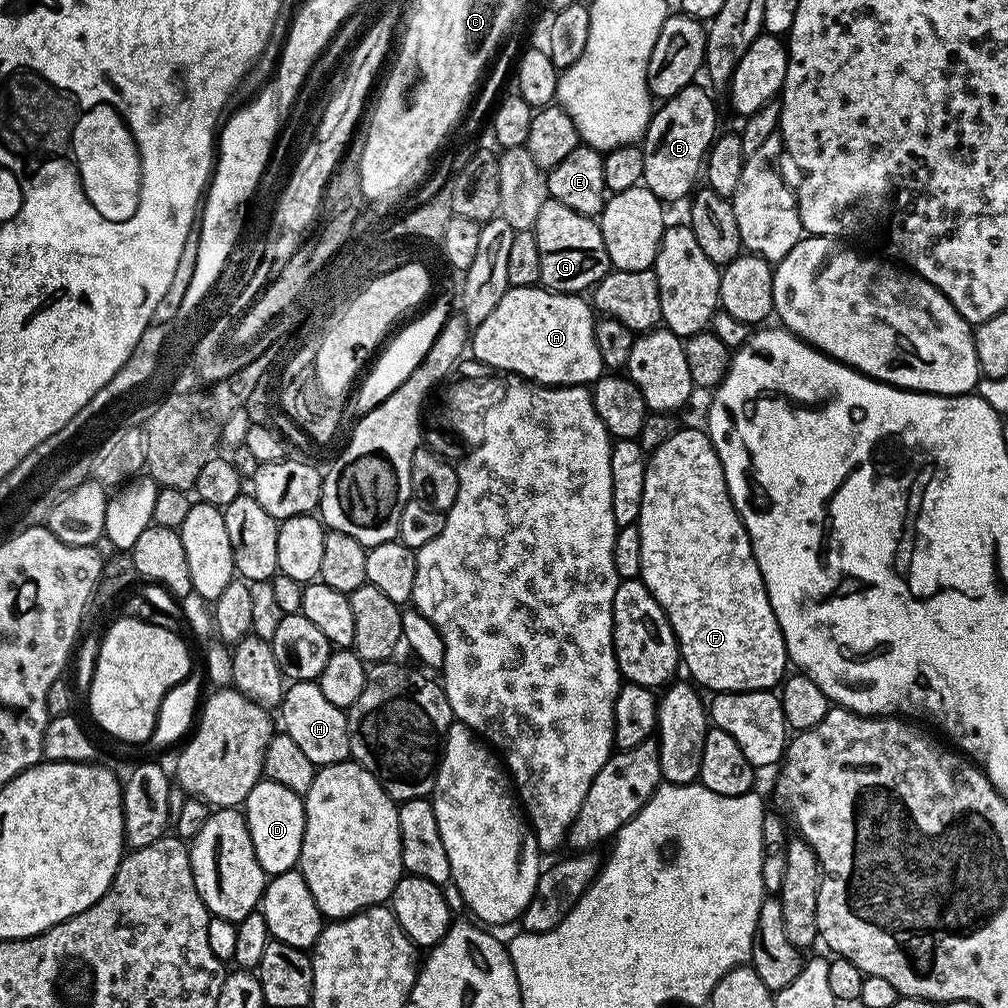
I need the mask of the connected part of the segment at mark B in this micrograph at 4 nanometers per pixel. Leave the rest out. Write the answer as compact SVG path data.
M693 82L688 87L678 90L678 94L674 94L669 100L663 101L652 113L652 121L649 122L642 141L642 184L662 202L680 200L684 195L687 197L697 187L696 179L699 176L701 179L708 150L718 135L716 104L712 101L712 94L709 89L700 88Z

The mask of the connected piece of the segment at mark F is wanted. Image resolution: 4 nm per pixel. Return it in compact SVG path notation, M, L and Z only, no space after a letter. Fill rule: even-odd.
M681 427L679 432L666 438L666 442L662 442L662 446L658 446L650 453L648 469L646 470L646 486L642 486L642 510L640 511L638 527L642 538L642 566L640 567L639 579L644 581L644 585L648 587L650 594L658 602L658 606L662 606L662 610L676 635L676 645L680 647L683 667L685 669L688 667L689 674L693 676L691 679L701 689L709 688L709 693L712 694L718 692L763 692L775 689L785 679L784 667L789 667L790 664L786 642L782 638L778 618L770 606L770 598L766 594L764 579L752 553L752 543L748 537L748 531L730 498L730 490L726 486L726 474L722 470L718 450L714 450L707 431L700 429L699 432L696 428Z

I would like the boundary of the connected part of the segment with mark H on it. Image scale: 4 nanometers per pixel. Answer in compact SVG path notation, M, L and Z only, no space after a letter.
M297 680L289 683L284 697L278 705L280 720L284 723L283 735L294 738L294 743L302 749L302 754L317 766L340 764L351 757L348 737L348 718L345 709L334 706L322 695L319 683L315 680Z

